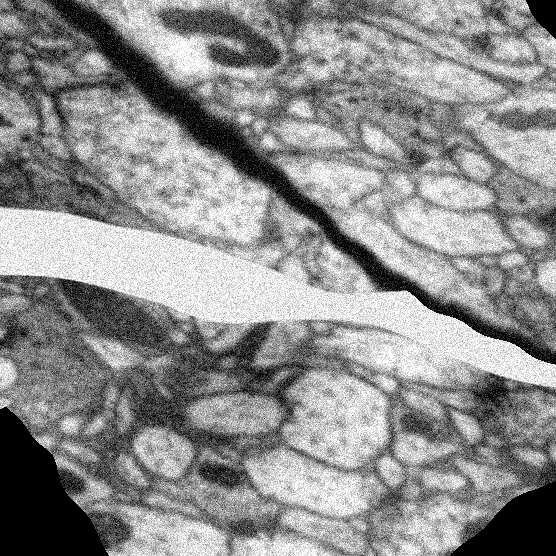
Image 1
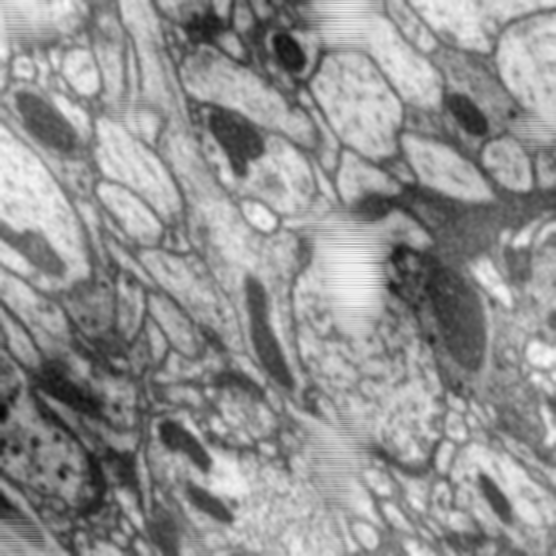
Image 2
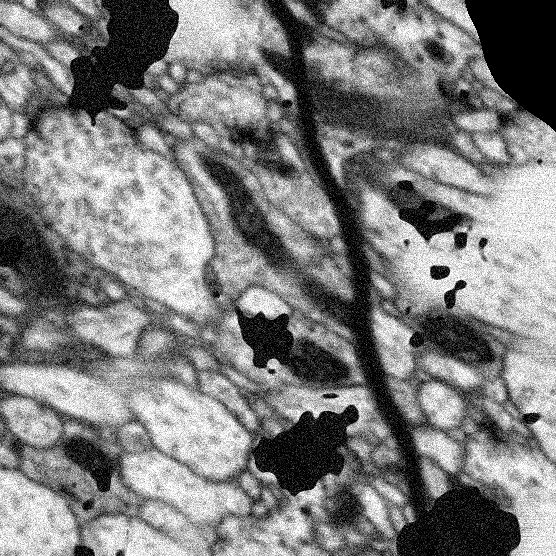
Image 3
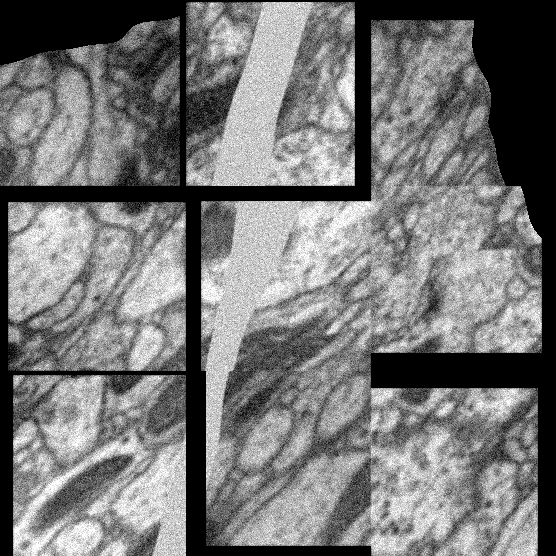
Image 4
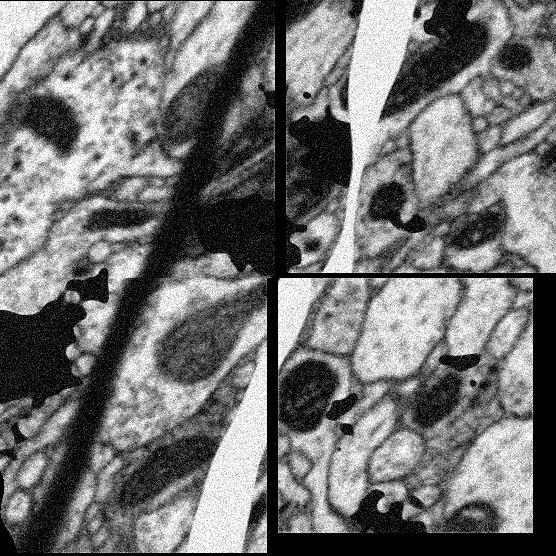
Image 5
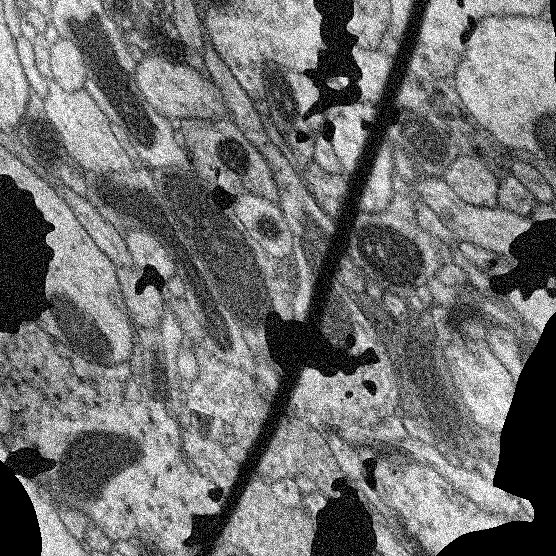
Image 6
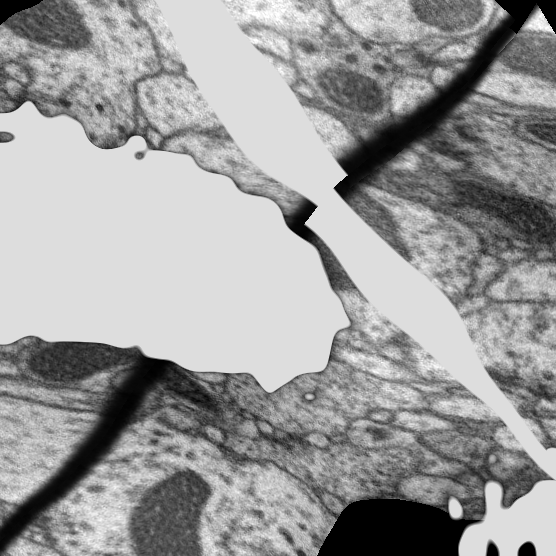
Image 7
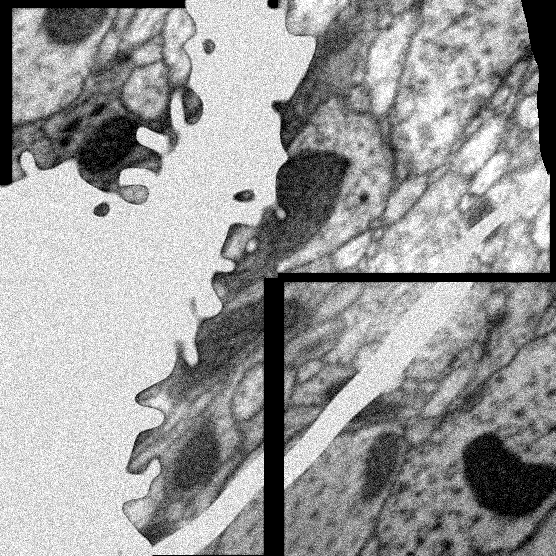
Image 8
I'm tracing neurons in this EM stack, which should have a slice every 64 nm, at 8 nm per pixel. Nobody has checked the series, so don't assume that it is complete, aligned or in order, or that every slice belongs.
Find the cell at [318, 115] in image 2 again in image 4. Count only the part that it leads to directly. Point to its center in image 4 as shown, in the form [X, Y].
[42, 321]

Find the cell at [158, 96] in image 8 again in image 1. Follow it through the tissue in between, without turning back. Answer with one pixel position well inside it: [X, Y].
[165, 453]

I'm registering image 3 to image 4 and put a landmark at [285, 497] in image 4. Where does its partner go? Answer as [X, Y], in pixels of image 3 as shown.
[398, 259]

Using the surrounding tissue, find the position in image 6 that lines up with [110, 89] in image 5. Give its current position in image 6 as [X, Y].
[41, 389]

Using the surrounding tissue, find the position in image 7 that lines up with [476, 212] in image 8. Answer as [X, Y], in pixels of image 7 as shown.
[379, 428]

